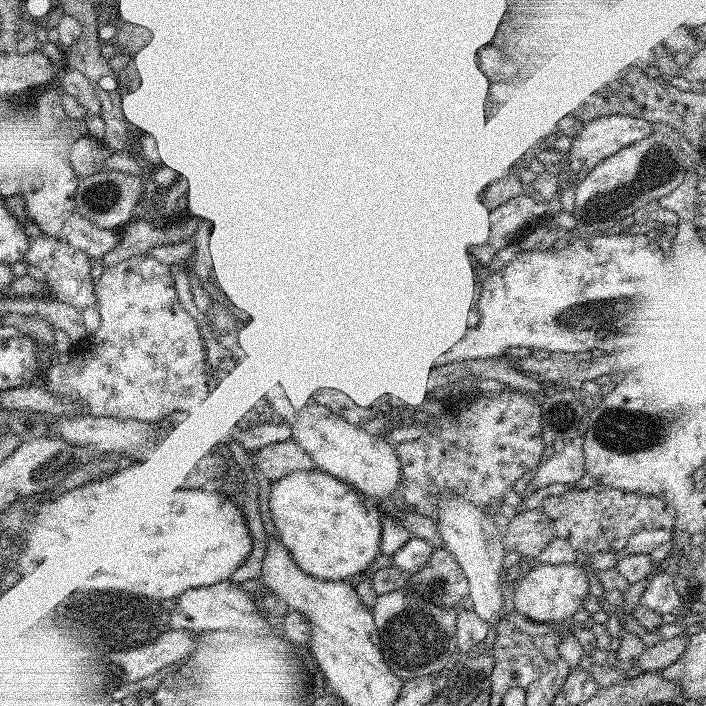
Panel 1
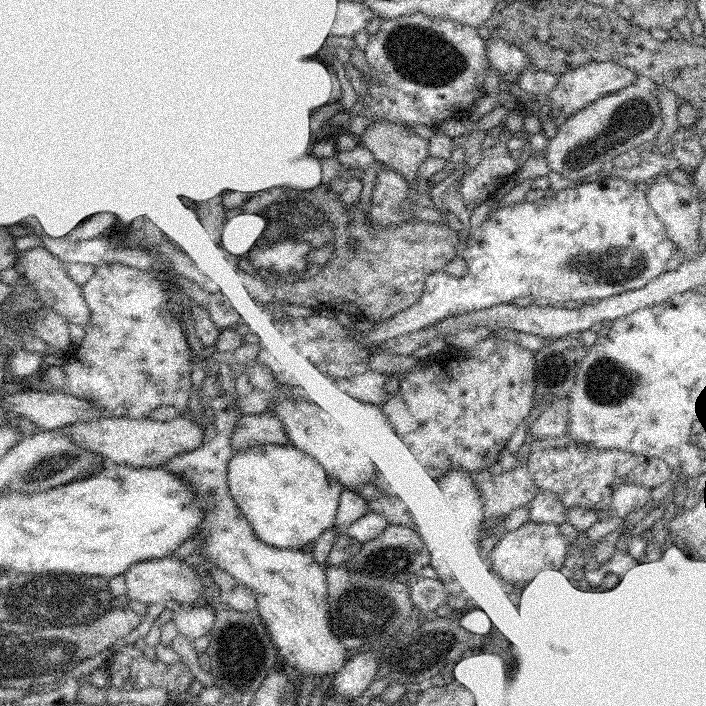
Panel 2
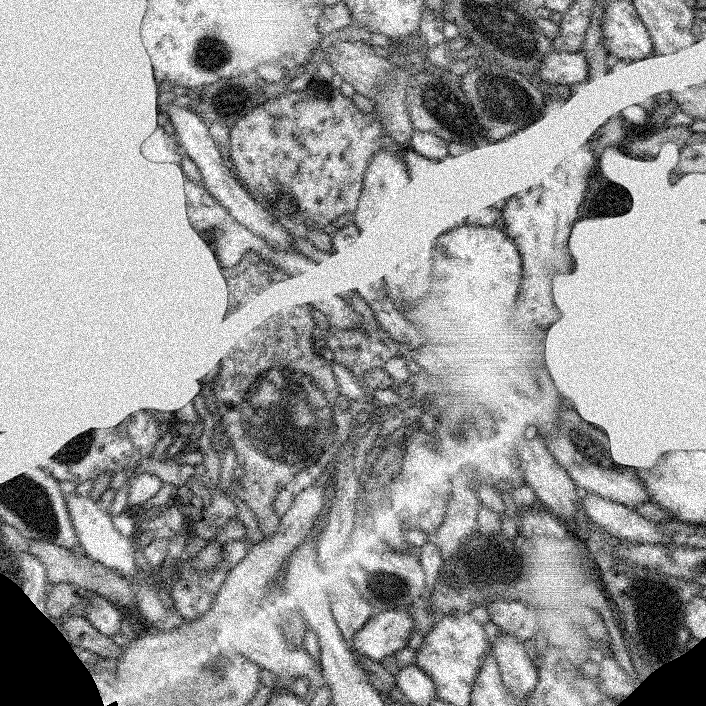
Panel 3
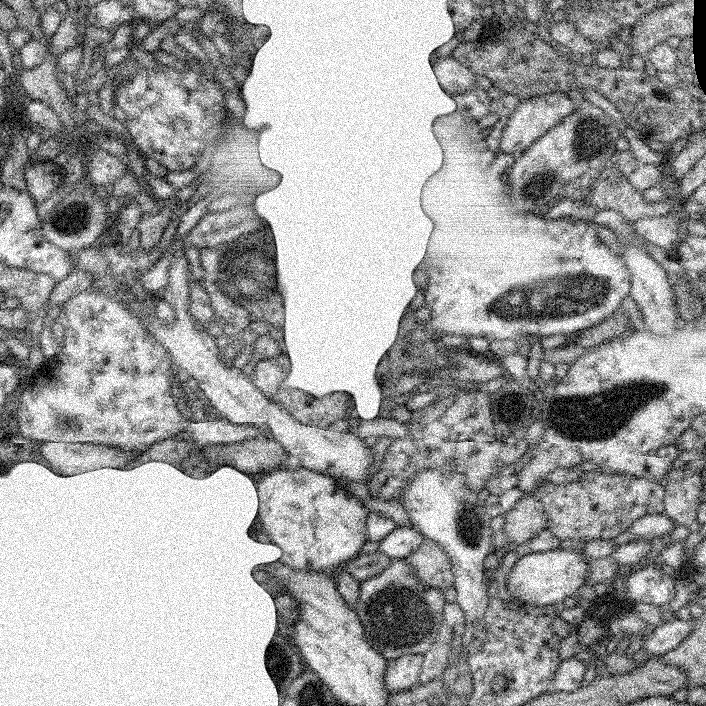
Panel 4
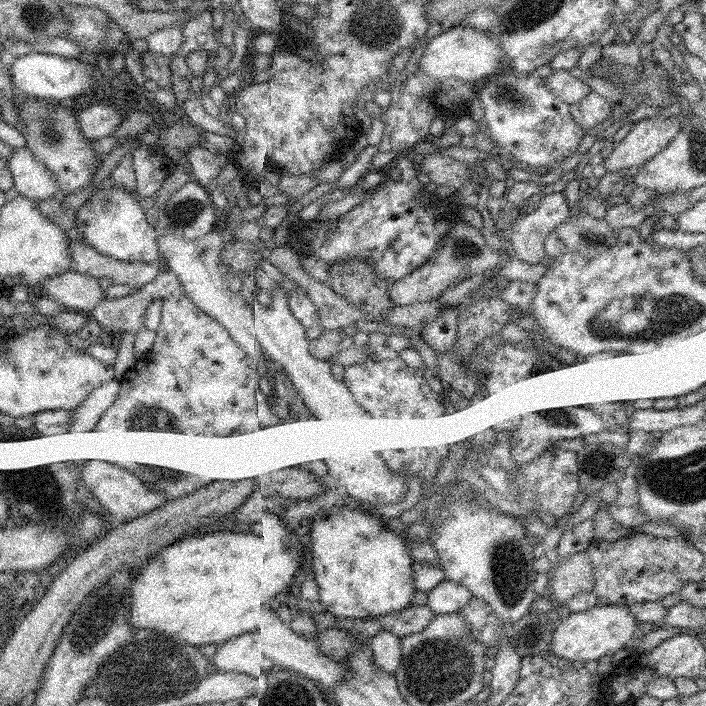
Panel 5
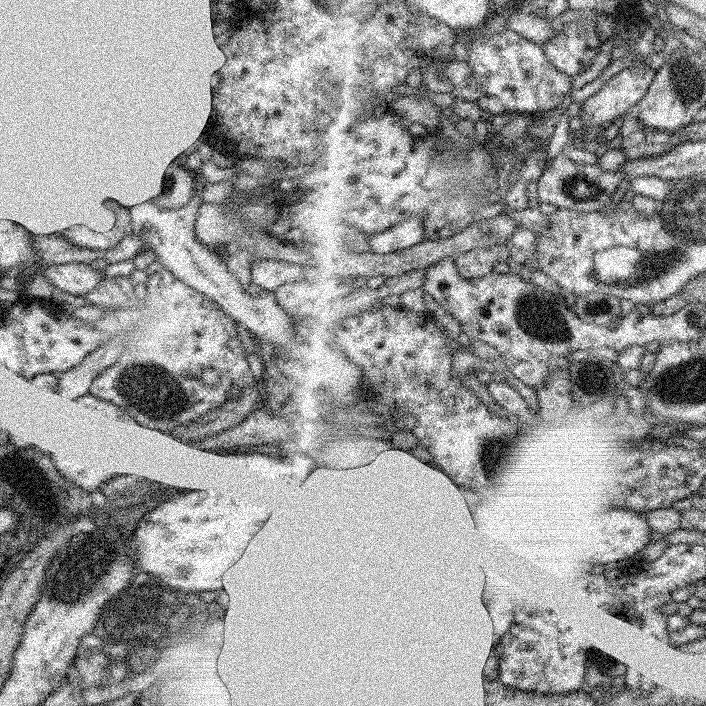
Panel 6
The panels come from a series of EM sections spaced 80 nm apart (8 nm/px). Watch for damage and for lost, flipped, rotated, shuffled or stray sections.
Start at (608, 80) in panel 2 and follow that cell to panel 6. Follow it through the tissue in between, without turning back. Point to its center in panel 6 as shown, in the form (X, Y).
(625, 90)

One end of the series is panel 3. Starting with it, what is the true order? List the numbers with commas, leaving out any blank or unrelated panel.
3, 2, 1, 4, 5, 6

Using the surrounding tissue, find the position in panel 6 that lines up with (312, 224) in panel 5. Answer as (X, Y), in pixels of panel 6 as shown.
(296, 199)

